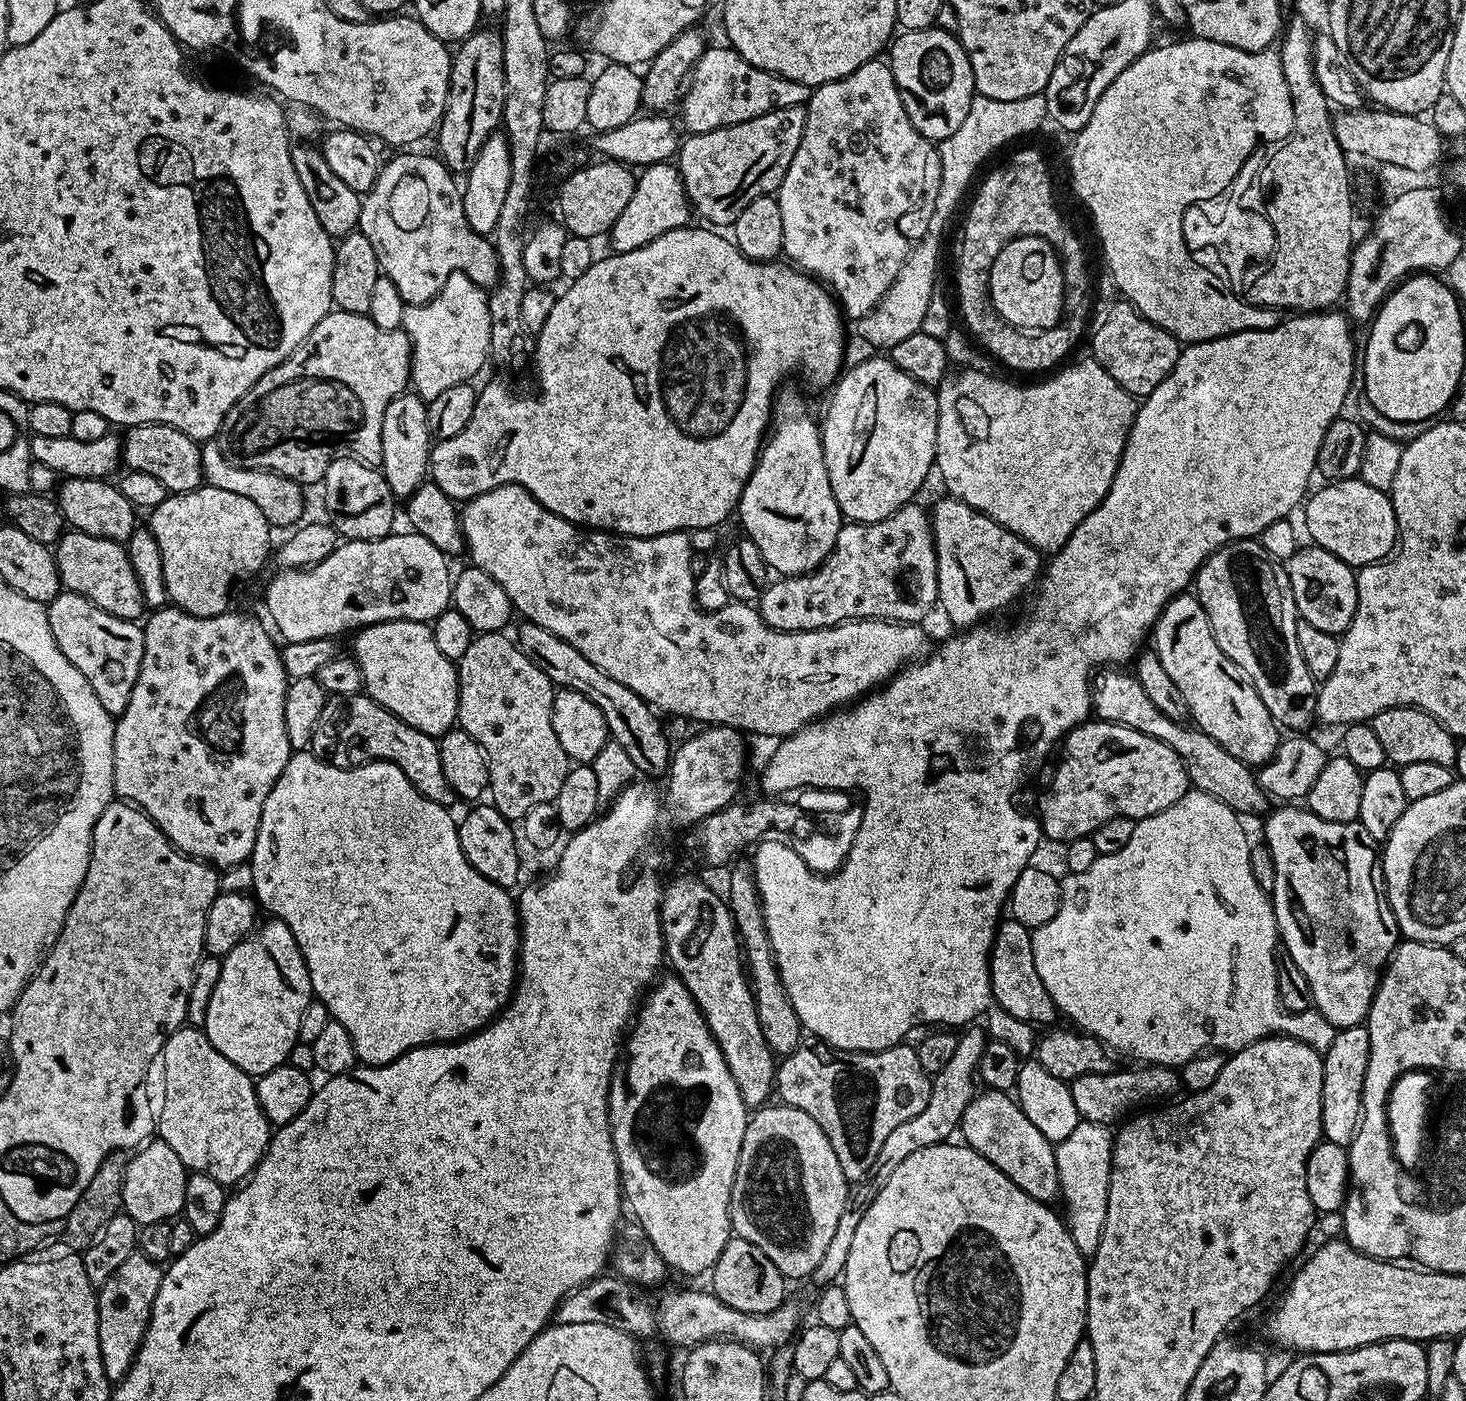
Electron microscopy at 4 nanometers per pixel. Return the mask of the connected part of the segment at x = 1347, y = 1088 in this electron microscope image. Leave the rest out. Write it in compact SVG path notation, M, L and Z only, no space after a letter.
M1355 1024L1337 1031L1334 1042L1330 1042L1330 1050L1322 1053L1322 1130L1323 1139L1329 1144L1337 1144L1343 1148L1351 1148L1356 1131L1360 1125L1360 1113L1364 1111L1364 1083L1366 1082L1366 1066L1370 1062L1370 1034L1364 1024Z

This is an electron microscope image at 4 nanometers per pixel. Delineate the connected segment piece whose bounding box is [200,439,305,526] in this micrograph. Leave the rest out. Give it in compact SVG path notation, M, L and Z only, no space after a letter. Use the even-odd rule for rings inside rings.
M215 439L203 441L200 449L200 461L204 471L204 479L218 490L230 490L234 494L242 494L242 498L250 498L262 514L266 514L269 525L295 525L304 512L305 489L289 476L280 476L277 472L268 472L265 468L239 468L234 462L226 462L226 454L216 444ZM298 519L298 520L296 520ZM296 520L296 521L295 521Z

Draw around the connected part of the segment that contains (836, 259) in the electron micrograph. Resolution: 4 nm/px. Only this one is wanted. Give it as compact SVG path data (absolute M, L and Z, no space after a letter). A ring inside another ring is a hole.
M880 58L867 60L840 80L819 85L809 95L802 142L775 193L782 210L783 255L827 285L849 321L870 315L883 302L908 258L910 241L900 233L900 219L924 192L928 148L930 141L913 126L902 106L891 67Z

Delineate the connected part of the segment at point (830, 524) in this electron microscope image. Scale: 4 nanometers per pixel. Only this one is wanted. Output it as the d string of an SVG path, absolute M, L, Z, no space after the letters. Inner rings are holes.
M783 392L779 393L775 401L772 429L760 449L760 459L740 495L738 517L744 527L743 535L752 540L754 546L758 546L764 563L773 573L781 577L807 576L828 557L830 550L834 550L842 517L830 486L830 474L826 470L821 425L817 417L816 420L812 417L811 410L800 401L798 393Z

